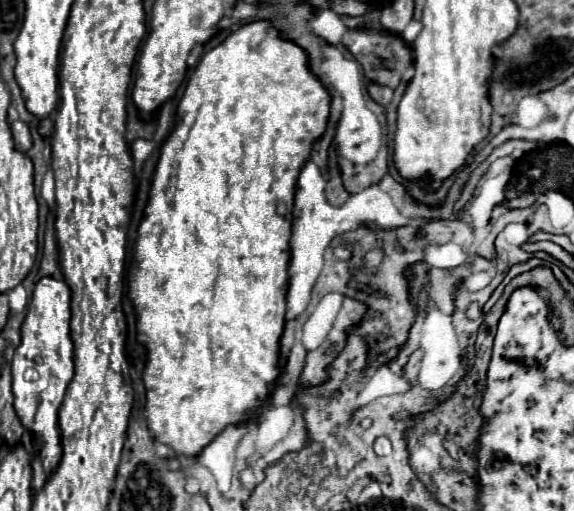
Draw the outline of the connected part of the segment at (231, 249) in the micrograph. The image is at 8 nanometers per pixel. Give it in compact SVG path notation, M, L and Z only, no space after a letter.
M269 20L243 24L231 32L219 46L203 54L193 70L185 94L177 106L175 130L161 146L161 156L155 166L149 200L143 220L137 228L135 262L129 270L129 300L137 316L137 342L145 348L143 384L147 392L147 426L155 440L173 448L175 456L199 456L219 432L227 426L239 426L253 420L275 392L281 376L281 334L285 330L287 288L289 288L289 240L293 228L293 198L299 172L311 158L313 144L323 136L331 110L331 94L309 68L309 54L299 44L281 38L279 30Z

